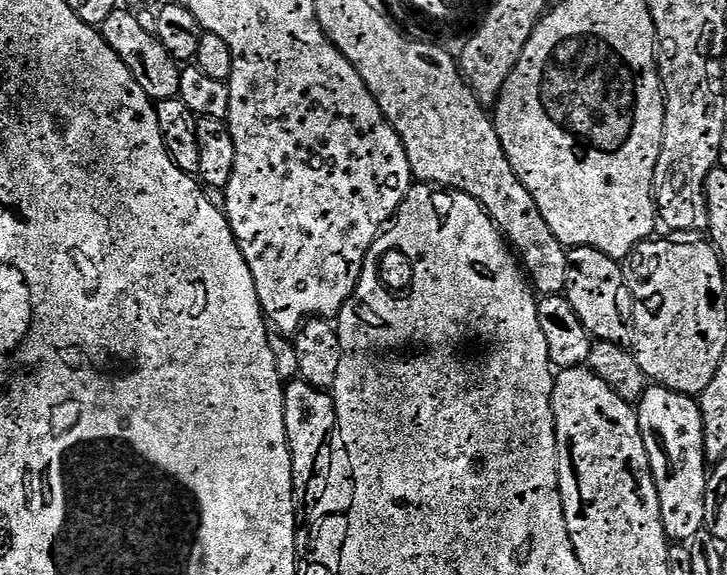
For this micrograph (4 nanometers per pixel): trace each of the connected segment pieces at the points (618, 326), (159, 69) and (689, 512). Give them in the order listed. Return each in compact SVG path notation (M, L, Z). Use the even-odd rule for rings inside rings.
M573 247L568 253L566 286L563 290L589 337L615 344L624 344L630 336L625 321L624 324L620 321L620 288L622 292L626 284L625 273L620 273L620 267L617 261L598 250Z
M116 6L99 21L98 31L112 47L114 54L122 58L126 70L134 74L138 86L142 86L142 90L146 90L153 101L179 97L178 78L181 65L167 52L153 29L147 23L144 25L136 16L139 15L127 7Z
M648 386L641 393L635 409L638 426L642 434L642 442L646 446L646 454L648 455L648 471L654 478L654 486L658 494L660 521L664 527L664 534L669 541L682 542L693 533L703 529L704 493L709 491L710 488L708 472L704 469L706 457L704 454L704 431L702 430L700 405L693 397L681 392L659 386Z

